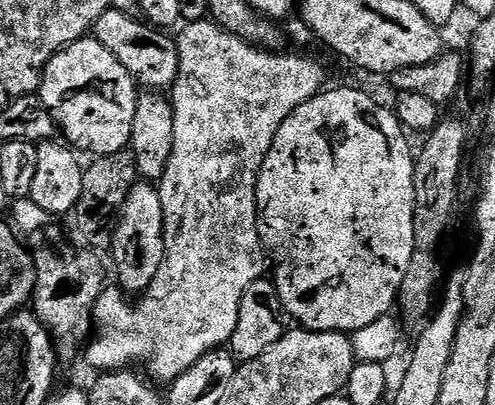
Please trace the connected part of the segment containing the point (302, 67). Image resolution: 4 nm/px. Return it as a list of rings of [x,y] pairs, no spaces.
[[[211,19],[189,21],[180,31],[180,37],[175,38],[180,56],[178,75],[170,90],[170,100],[174,107],[174,151],[170,151],[170,163],[166,163],[164,178],[158,183],[162,199],[162,215],[164,216],[164,262],[162,267],[158,267],[158,275],[154,275],[148,290],[143,295],[137,296],[135,300],[129,299],[124,290],[119,287],[105,288],[96,304],[94,336],[86,349],[88,361],[96,368],[96,371],[111,371],[145,365],[148,368],[146,370],[147,376],[156,383],[176,381],[178,375],[182,375],[190,367],[194,367],[194,363],[198,363],[198,359],[202,359],[202,355],[215,349],[223,349],[231,342],[234,327],[238,327],[238,311],[242,307],[242,295],[246,295],[246,287],[250,287],[250,283],[261,280],[265,276],[264,257],[266,261],[266,250],[260,239],[260,222],[256,219],[256,184],[260,168],[274,143],[274,135],[278,135],[278,127],[282,127],[282,123],[286,123],[288,116],[302,103],[318,96],[326,85],[324,65],[316,57],[307,57],[304,53],[288,54],[288,51],[260,49],[256,45],[228,33]]]

